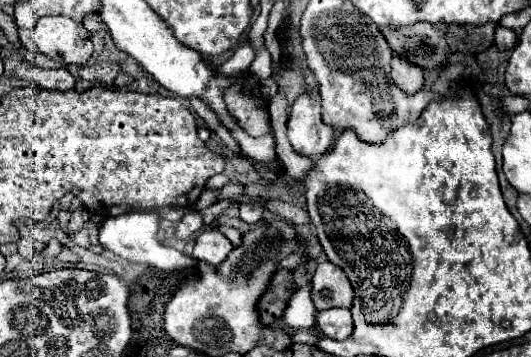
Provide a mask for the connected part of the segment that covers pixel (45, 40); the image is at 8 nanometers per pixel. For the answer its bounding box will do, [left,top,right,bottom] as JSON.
[35,16,93,64]

